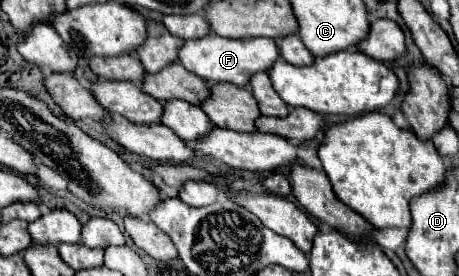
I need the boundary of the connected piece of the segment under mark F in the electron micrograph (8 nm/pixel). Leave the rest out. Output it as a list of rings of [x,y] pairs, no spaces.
[[[210,34],[206,36],[206,40],[186,40],[178,54],[180,64],[188,72],[204,78],[206,82],[214,84],[230,82],[236,86],[248,86],[250,76],[254,76],[254,72],[268,72],[278,58],[280,58],[278,44],[272,38],[232,40],[232,38],[222,38],[218,34]]]

